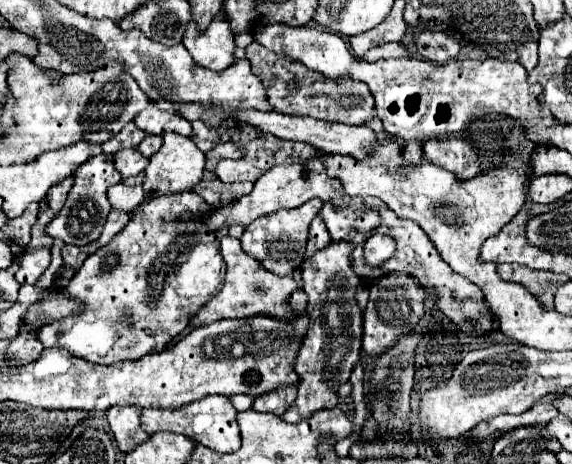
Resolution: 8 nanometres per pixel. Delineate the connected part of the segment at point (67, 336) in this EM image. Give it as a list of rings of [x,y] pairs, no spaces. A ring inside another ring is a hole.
[[[194,191],[170,193],[164,197],[154,197],[136,209],[136,217],[128,221],[128,225],[102,249],[90,255],[80,271],[72,277],[68,285],[68,293],[72,297],[84,301],[84,311],[74,313],[74,317],[66,317],[64,321],[54,321],[44,325],[38,331],[38,339],[44,347],[62,347],[68,353],[86,359],[96,365],[112,365],[126,359],[140,359],[152,351],[164,351],[172,341],[180,337],[180,333],[188,327],[188,317],[206,305],[214,293],[222,287],[222,255],[220,255],[220,237],[228,233],[226,227],[208,233],[208,227],[200,221],[180,221],[182,213],[204,215],[206,201]],[[104,253],[118,253],[120,265],[112,271],[102,271]]]

